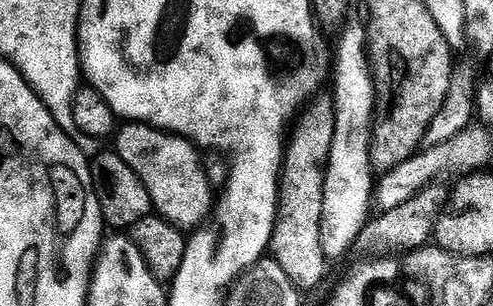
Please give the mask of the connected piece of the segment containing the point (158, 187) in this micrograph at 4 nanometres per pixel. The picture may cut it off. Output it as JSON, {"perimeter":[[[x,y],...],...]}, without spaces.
{"perimeter":[[[147,124],[121,125],[115,140],[115,153],[120,154],[122,160],[134,168],[142,184],[146,184],[146,192],[150,192],[150,200],[159,217],[184,232],[199,228],[209,221],[213,213],[214,189],[201,166],[201,151],[193,143],[179,134],[170,134]]]}

